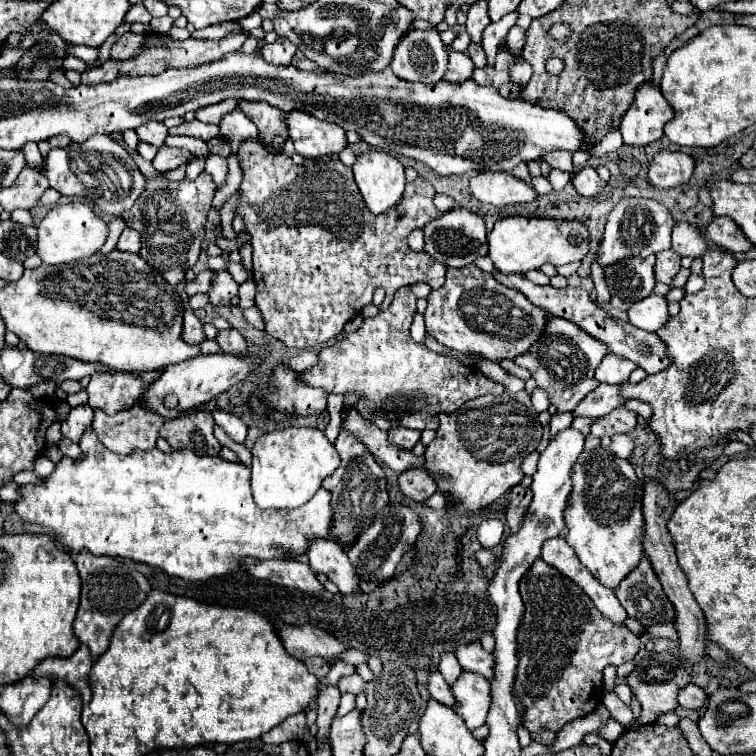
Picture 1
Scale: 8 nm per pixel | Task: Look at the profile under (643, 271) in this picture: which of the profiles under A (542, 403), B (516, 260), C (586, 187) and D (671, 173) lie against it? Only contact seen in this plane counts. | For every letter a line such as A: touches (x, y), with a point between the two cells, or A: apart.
A: apart
B: apart
C: apart
D: apart

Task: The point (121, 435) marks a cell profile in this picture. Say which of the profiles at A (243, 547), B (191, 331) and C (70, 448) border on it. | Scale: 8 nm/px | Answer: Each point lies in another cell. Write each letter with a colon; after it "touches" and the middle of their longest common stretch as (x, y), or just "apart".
A: touches (117, 452)
B: apart
C: apart

